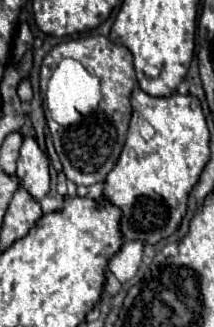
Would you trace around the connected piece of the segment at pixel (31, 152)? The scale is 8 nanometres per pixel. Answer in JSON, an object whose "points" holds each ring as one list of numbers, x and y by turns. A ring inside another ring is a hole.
{"points":[[33,137,23,141,17,161,17,177,21,179,21,187,35,201,41,201,41,197,49,193,49,159]]}

